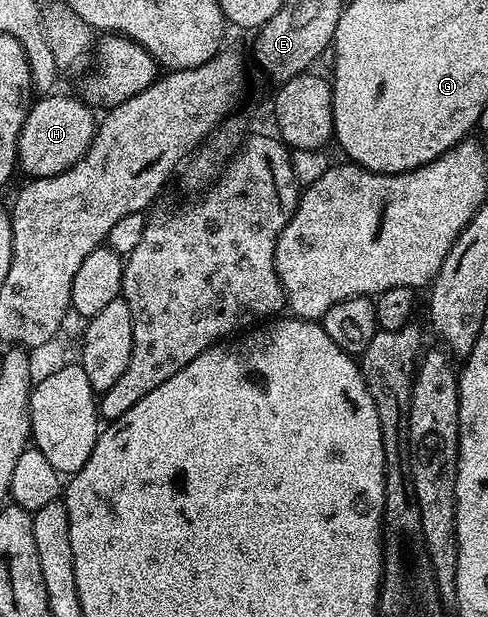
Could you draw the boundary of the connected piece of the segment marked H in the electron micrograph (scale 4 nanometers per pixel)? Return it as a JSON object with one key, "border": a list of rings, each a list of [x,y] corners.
{"border":[[[43,95],[41,98],[35,99],[29,105],[24,118],[24,126],[20,130],[20,138],[18,139],[18,164],[21,171],[23,168],[27,172],[27,177],[55,176],[64,170],[68,170],[77,160],[81,160],[86,155],[90,143],[94,141],[96,116],[90,105],[77,95],[74,95],[75,97],[58,95]]]}

